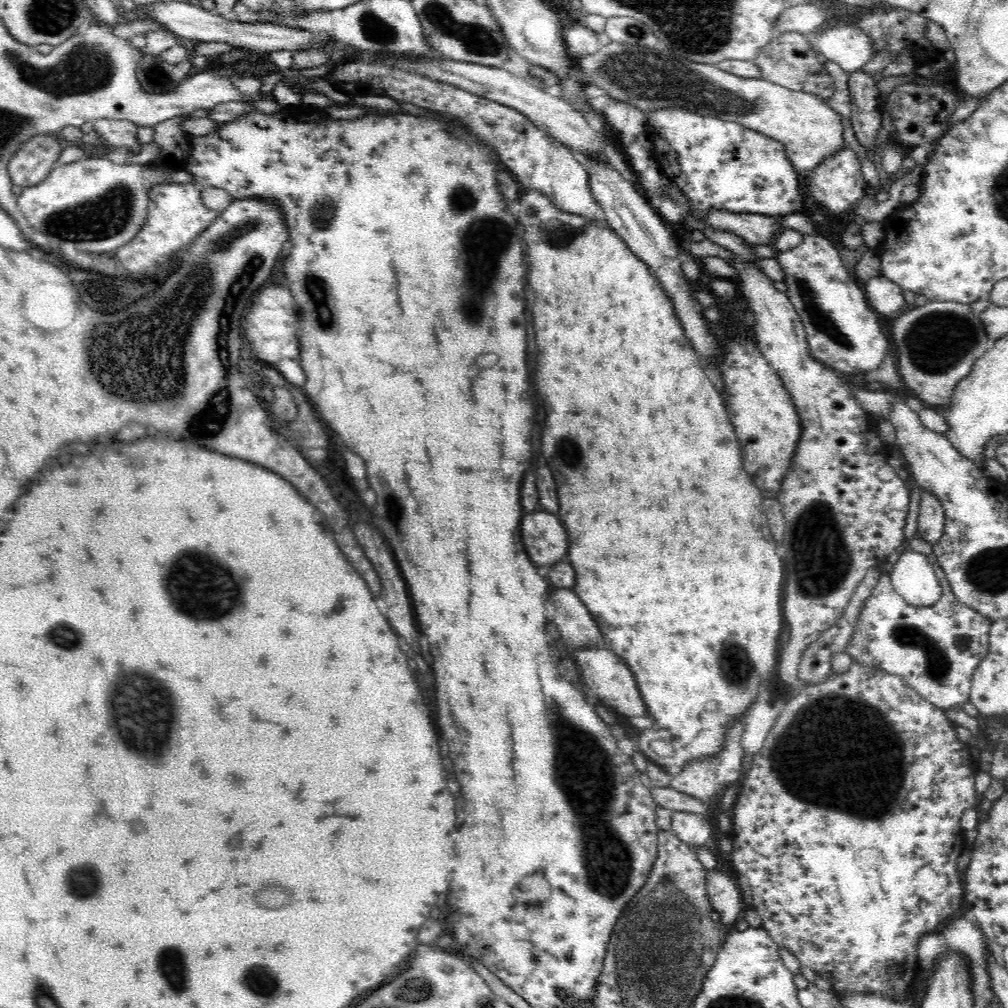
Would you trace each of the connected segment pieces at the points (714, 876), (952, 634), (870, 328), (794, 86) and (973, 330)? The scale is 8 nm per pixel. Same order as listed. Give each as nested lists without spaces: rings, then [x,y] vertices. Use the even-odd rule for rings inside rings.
[[[720,870],[708,871],[706,876],[706,891],[712,908],[720,915],[726,926],[736,925],[743,916],[742,894],[739,884]]]
[[[938,562],[933,565],[933,569],[940,581],[942,596],[932,606],[908,604],[893,588],[890,573],[881,573],[876,588],[866,598],[866,604],[860,612],[856,630],[846,651],[860,664],[872,665],[890,674],[901,676],[922,698],[938,708],[947,710],[969,700],[975,668],[985,659],[989,651],[989,628],[993,621],[972,607],[958,602],[946,573]]]
[[[820,233],[803,236],[801,244],[776,253],[784,271],[786,294],[801,316],[810,354],[841,375],[867,373],[882,366],[888,354],[888,340],[882,334],[877,313],[866,301],[852,271],[845,268],[839,251]]]
[[[798,32],[776,35],[759,50],[760,54],[753,60],[753,63],[760,67],[760,79],[790,90],[814,94],[830,102],[834,93],[833,77],[827,73],[823,60],[816,56],[807,39],[807,36]]]
[[[930,302],[895,318],[892,340],[898,350],[898,375],[926,407],[950,406],[956,385],[992,345],[980,315],[960,302]]]

